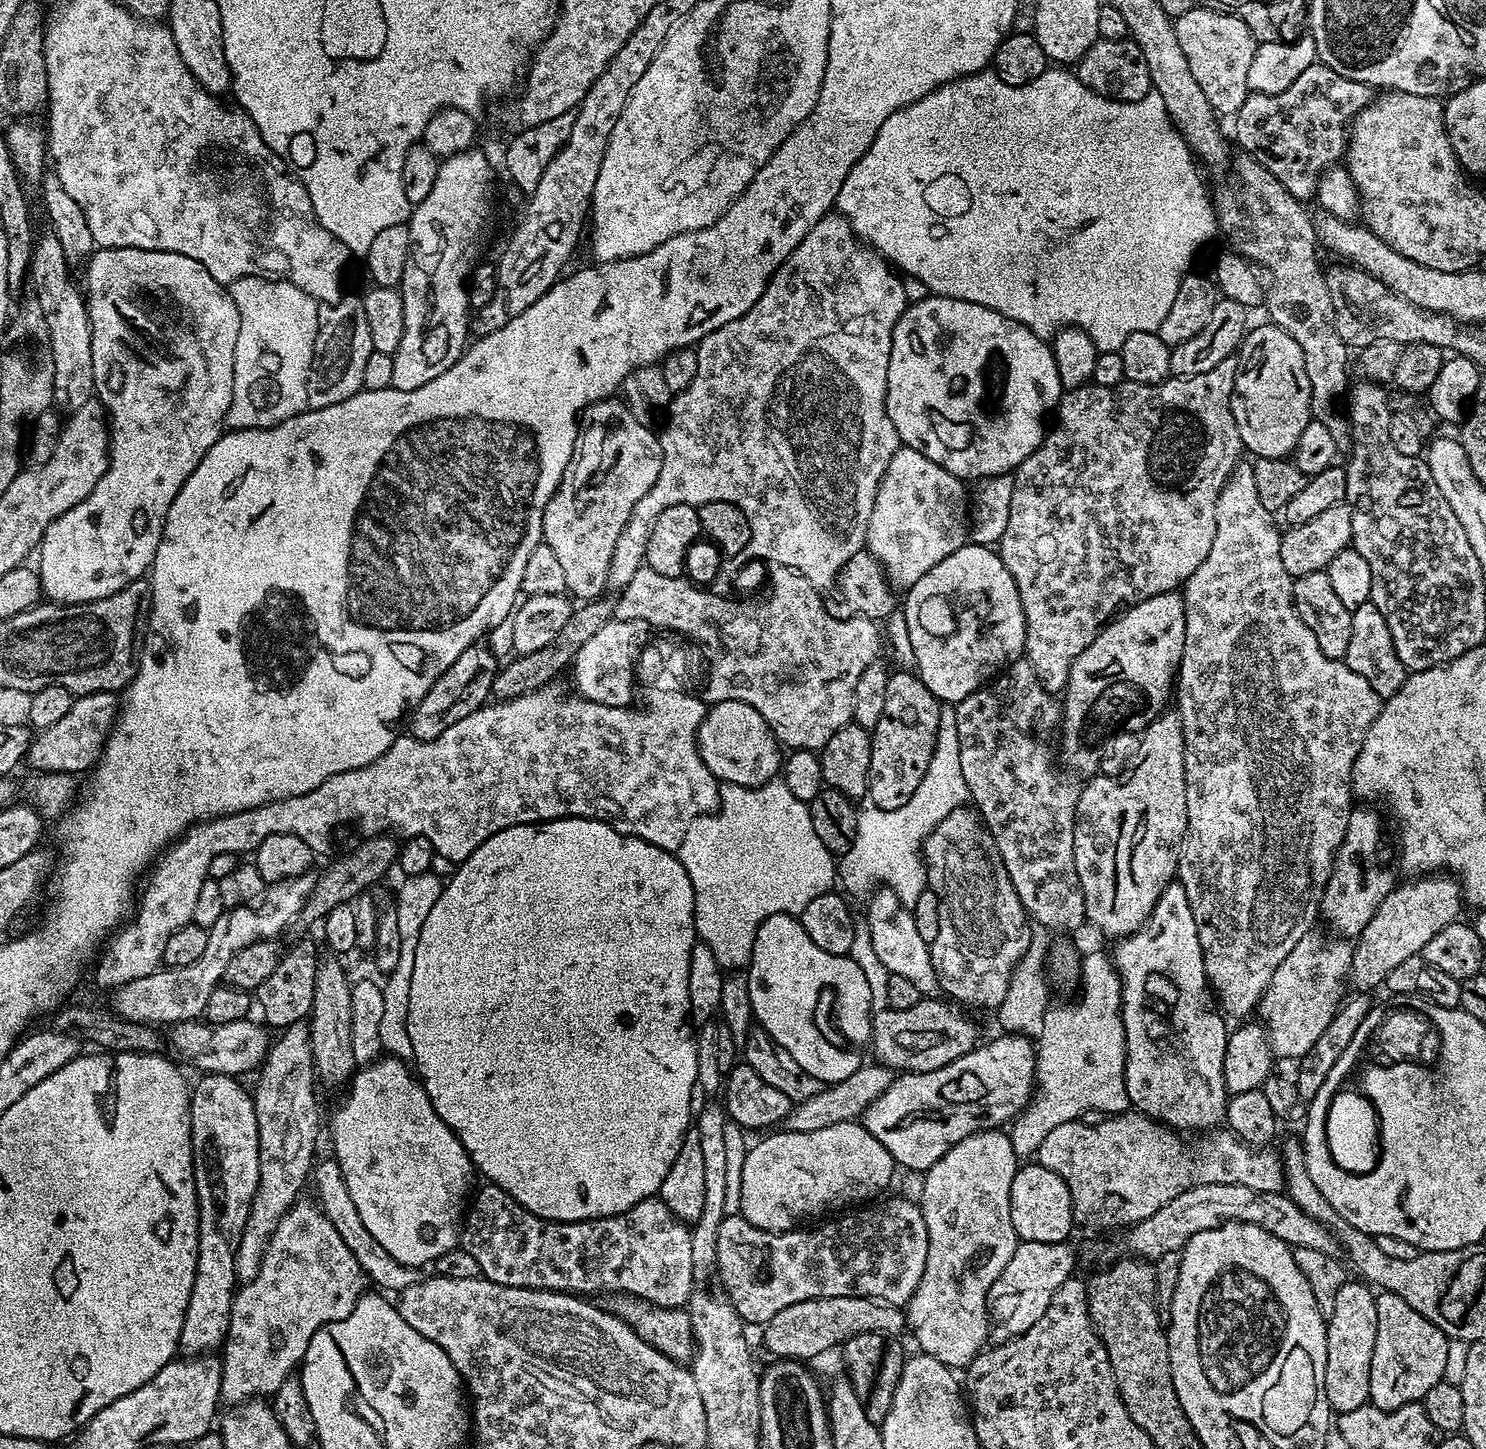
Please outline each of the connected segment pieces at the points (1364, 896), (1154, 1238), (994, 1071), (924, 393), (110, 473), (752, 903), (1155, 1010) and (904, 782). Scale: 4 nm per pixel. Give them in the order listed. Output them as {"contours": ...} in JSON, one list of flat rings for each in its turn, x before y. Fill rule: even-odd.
{"contours":[[[1353,807,1346,834,1342,838,1342,846,1338,846,1332,863,1332,873,1320,899,1323,919,1328,919,1340,931,1337,933,1348,938,1360,935,1366,922,1374,918,1374,910,1382,906,1386,894,1390,894,1398,883,1398,877,1380,861,1380,839,1384,836,1384,824,1372,808,1375,807]],[[1199,1184,1188,1188,1178,1198,1170,1198,1162,1210,1154,1210,1150,1218,1139,1220,1131,1225,1128,1232,1128,1248,1133,1257,1154,1262,1162,1254,1180,1252,1202,1230,1217,1228,1234,1220,1244,1220,1247,1224,1258,1226,1274,1238,1286,1242,1292,1248,1322,1250,1322,1254,1333,1254,1334,1237,1322,1222,1310,1218,1283,1191,1259,1192,1241,1184]],[[1000,1034,989,1044,981,1043,962,1058,929,1072,905,1072,897,1075,892,1085,870,1104,862,1117,864,1128,886,1146,897,1165,912,1172,927,1172,946,1150,950,1150,971,1132,999,1129,1024,1111,1033,1098,1036,1049,1027,1036]],[[930,294,924,301,909,304,894,326,894,338,890,350,890,366,888,367,888,393,886,406,890,422,894,422,894,430,898,430,901,445,918,450,918,454,926,454,930,462,938,462,942,470,950,470,959,480,977,482,986,476,1015,473,1021,460,1030,458,1034,450,1040,448,1046,435,1044,415,1051,413,1059,405,1062,395,1058,366,1054,362,1054,354,1049,341,1034,334,1026,326,990,310,986,306,978,306,974,302,955,300,949,296]],[[96,248,90,256,88,256,84,268,84,284,82,280,82,293,84,302,88,306,88,325,92,331,92,357,94,358,94,392,104,410,107,419,110,421,110,455,108,457,108,469,106,474,102,474,102,478,98,478,98,482,94,486,94,490,90,490,90,494,86,494,86,498,82,498,82,502,78,502,78,506,74,506,70,510,66,510,66,514,59,516,54,522,50,522,50,526,46,530,43,540,40,541,38,549,38,557,40,556,40,564,38,563,38,575,40,577,40,586,43,595,47,597,53,604,85,604,91,600,98,598,106,598,110,594,114,594,118,590,122,590,130,582,141,579,151,569,154,562,154,554,158,550,158,542,162,538,162,530,166,526,166,514,170,514,170,502,174,502,174,498,178,498,178,490,182,490,182,486,186,482,186,478,190,478,190,474,194,474,194,470,198,466,198,462,202,462,202,458,206,458,206,450,210,450,210,446,214,446,214,442,218,442,218,438,224,435,226,431,226,417,228,407,232,405,232,395,234,394,234,350,235,342,238,340,238,306,235,305,234,298,231,297,229,289,218,283,213,276,206,270,206,266,202,266,202,262,194,262,194,258,186,258,186,254,178,254,177,252,163,252,162,250,138,250,137,248]],[[783,778,767,780,762,786,757,788,747,788,737,784,720,784,720,802,716,806,716,811,707,812,704,816,694,818,690,826,686,826,686,838,682,842,678,853,682,866,686,866,686,874,690,874,690,886,694,886,694,922,696,923,696,935,699,943,710,946,714,958,718,958,721,969,724,970,744,970,748,967,748,959,754,946,754,938,758,934,758,926,766,922,774,914,786,914,791,916,806,910,806,906,813,898,818,898,818,894,829,891,836,880,836,860,837,857,826,846,822,846,822,841,818,838,818,833,814,830,814,822,810,822,810,810,808,804,803,800,794,798,790,794,790,789,786,787]],[[1178,882,1165,886,1154,910,1148,916,1139,930,1132,932,1129,936,1119,937,1115,941,1116,949,1110,952,1111,961,1119,972,1121,982,1121,1020,1125,1028,1125,1088,1129,1096,1130,1105,1142,1116,1150,1120,1163,1122,1173,1129,1180,1128,1204,1128,1212,1130,1216,1124,1225,1119,1228,1110,1228,1097,1230,1095,1226,1082,1224,1081,1224,1059,1226,1058,1226,1046,1230,1035,1230,1028,1227,1028,1225,1017,1218,1011,1218,1005,1213,997,1212,989,1208,987,1208,975,1204,969,1204,955,1202,946,1198,942,1198,926,1194,926,1194,914,1190,914,1190,902,1186,898,1186,890]],[[893,671,889,675,882,718,878,718,878,726,870,732,872,753,867,799,871,806,888,811,897,810,918,789,918,784,922,782,926,768,930,765,931,755,934,754,941,707,941,701,930,694,930,690,926,690,915,671]]]}

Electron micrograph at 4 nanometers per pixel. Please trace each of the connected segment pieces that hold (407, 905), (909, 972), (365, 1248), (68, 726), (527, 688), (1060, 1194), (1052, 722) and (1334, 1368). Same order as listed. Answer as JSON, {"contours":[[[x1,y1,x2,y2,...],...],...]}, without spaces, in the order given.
{"contours":[[[435,871,403,877,396,892,396,900,392,907,397,915,397,927,401,937,401,949,398,950,398,963,392,972,387,973,386,982,381,985,382,1015,380,1022,380,1034,382,1050,398,1060,410,1062,413,1058,413,1047,410,1041,409,1028,406,1026,406,1018,409,1017,410,1006,410,981,414,970,414,955,418,946,419,935,422,932,423,923,430,914,434,902,441,897,444,882,436,876]],[[880,890,880,893,878,892,869,895,866,900,868,903,866,923,874,951,878,954,878,961,889,974,906,978,912,985,918,986,921,997,939,997,941,995,940,983,932,965,932,950,929,944,922,942,922,937,914,926,911,907,900,902,892,891]],[[334,1162,328,1164,317,1163,310,1176,310,1184,316,1187,315,1203,318,1205,325,1218,338,1230,342,1237,342,1242,346,1242,350,1254,358,1258,358,1266,362,1266,364,1275,368,1277,373,1285,377,1284,377,1289,388,1294,399,1294,410,1286,414,1286,417,1280,421,1279,421,1269,411,1268,402,1262,398,1262,384,1249,380,1243,362,1226,362,1217,358,1215,358,1209,350,1199,350,1190,346,1190,346,1178,342,1178,342,1170]],[[99,692,89,696,78,696,74,706,55,726,39,729,32,745,28,748,26,764,42,772,87,773,95,767,96,761,104,753,104,744,112,733,112,726,118,715,118,696,115,692]],[[606,594,596,597,594,600,581,603,573,609,569,621,562,626,561,633,554,638,553,642,532,654,513,657,497,671,492,687,492,696,497,701,513,700,514,697,524,696,530,692,536,692,542,687,547,687,552,678,564,668,565,670,573,663,576,654,586,644,595,632,614,618,614,606,616,596]],[[1039,1162,1017,1167,1014,1182,1010,1182,1010,1222,1014,1222,1014,1230,1021,1241,1065,1243,1074,1225,1072,1199,1066,1182]],[[1021,658,1014,661,1013,664,1009,664,1005,671,989,680,987,684,981,686,974,694,967,696,961,704,955,705,955,710,957,714,958,741,961,746,962,773,968,787,968,795,975,811,979,812,980,819,984,821,984,827,987,828,989,834,994,838,996,849,1002,858,1006,874,1010,878,1010,882,1014,882,1014,890,1018,894,1025,912,1028,913,1035,923,1037,920,1044,928,1057,928,1060,934,1068,934,1064,932,1072,932,1075,928,1085,927,1086,917,1084,914,1082,886,1078,882,1078,870,1074,866,1074,822,1076,821,1076,807,1080,797,1080,788,1078,784,1071,780,1073,777,1067,771,1064,771,1065,773,1060,772,1059,766,1056,765,1054,733,1060,727,1062,715,1062,708,1058,703,1057,697,1040,685,1040,680,1034,674,1028,659]],[[1349,1282,1338,1290,1334,1314,1326,1317,1326,1398,1333,1413,1358,1410,1369,1403,1370,1358,1374,1358,1374,1337,1378,1335,1376,1292,1367,1283]]]}

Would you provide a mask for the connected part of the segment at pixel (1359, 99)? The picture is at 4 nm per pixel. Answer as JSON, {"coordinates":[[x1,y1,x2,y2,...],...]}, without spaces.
{"coordinates":[[1317,62,1302,70,1282,94,1251,93,1234,117,1236,140,1294,199,1308,202,1315,197,1320,175,1345,159,1349,125,1373,99,1369,84,1342,78,1330,66]]}

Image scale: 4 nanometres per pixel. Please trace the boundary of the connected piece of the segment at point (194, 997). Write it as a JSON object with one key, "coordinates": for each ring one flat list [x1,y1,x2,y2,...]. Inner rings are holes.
{"coordinates":[[309,870,301,876,267,885,264,893,249,904,225,908,222,918,218,918,218,922,208,929,206,950,202,950,202,955,196,961,181,968,164,966,154,974,146,974,146,978,134,978,134,982,126,982,111,993,111,1011,124,1020,153,1026,171,1026,182,1020,203,1017,210,993,222,983,226,966,230,966,230,958,234,958,242,946,250,946,250,942,283,937,284,928,296,922,302,906,306,906,306,898,310,898,316,878,317,873]]}

